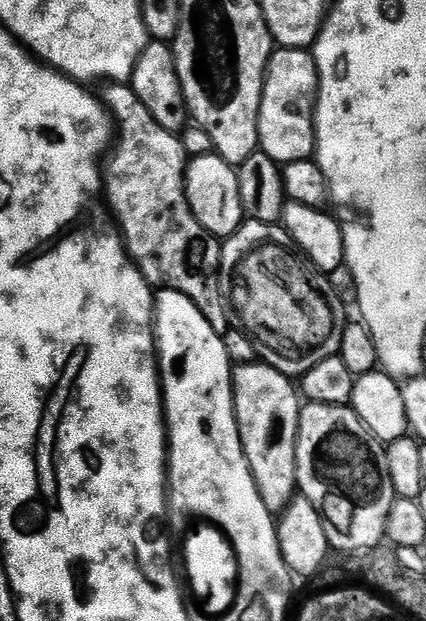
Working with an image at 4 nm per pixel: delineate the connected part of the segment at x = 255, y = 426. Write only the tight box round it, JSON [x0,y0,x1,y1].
[232,362,302,514]

